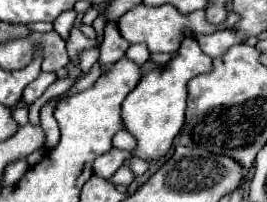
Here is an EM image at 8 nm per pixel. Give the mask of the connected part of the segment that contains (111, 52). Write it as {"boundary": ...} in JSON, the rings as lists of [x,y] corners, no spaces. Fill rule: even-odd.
{"boundary":[[[110,21],[104,29],[104,41],[100,45],[100,63],[116,63],[118,59],[124,57],[124,51],[128,49],[128,41],[120,37],[120,31],[116,29],[116,21]]]}

